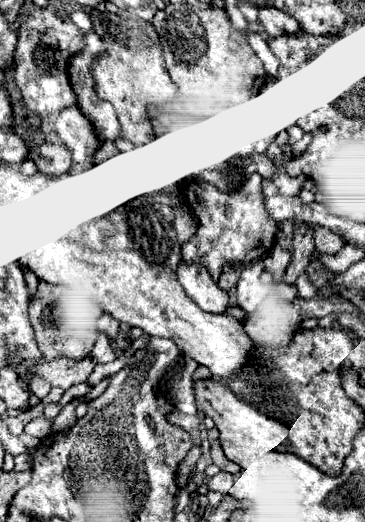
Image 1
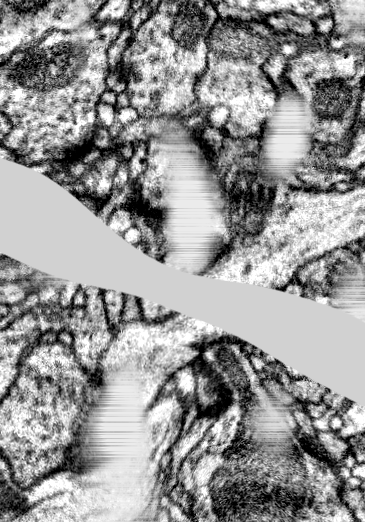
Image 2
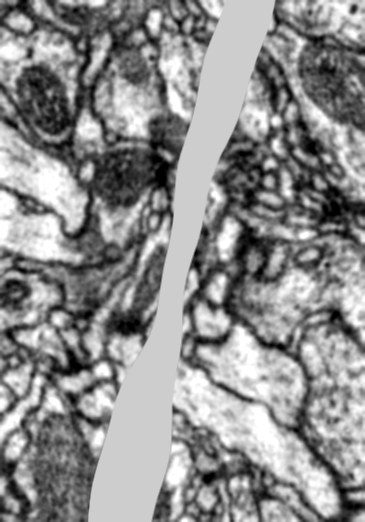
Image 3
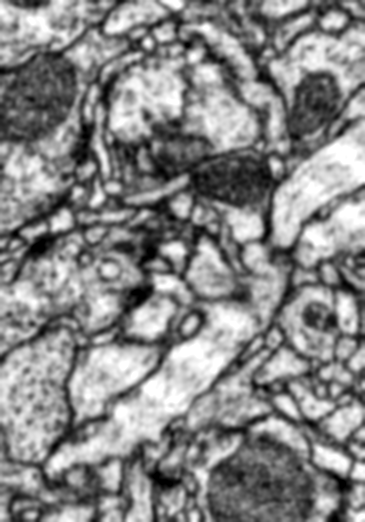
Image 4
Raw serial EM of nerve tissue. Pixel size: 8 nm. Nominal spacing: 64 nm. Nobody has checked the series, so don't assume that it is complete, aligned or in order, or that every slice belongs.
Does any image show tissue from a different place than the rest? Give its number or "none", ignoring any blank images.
none

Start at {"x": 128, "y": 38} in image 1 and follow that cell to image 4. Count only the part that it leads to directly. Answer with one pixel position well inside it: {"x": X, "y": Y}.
{"x": 219, "y": 124}

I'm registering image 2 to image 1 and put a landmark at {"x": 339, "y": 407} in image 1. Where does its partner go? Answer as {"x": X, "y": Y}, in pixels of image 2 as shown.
{"x": 17, "y": 407}

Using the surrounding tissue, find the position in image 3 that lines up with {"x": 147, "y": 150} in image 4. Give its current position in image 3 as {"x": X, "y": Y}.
{"x": 237, "y": 141}

